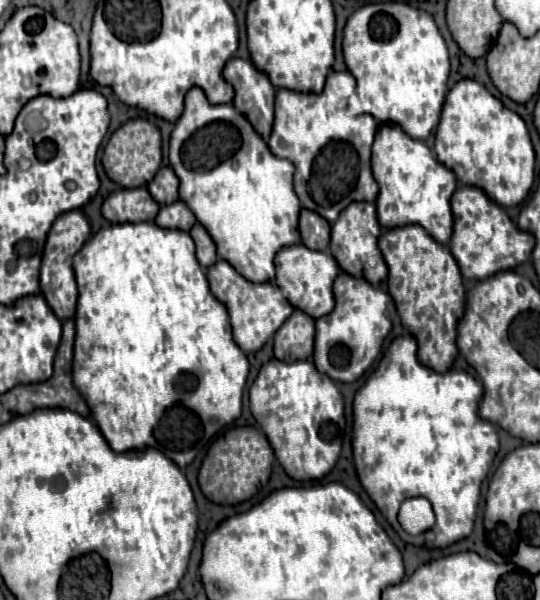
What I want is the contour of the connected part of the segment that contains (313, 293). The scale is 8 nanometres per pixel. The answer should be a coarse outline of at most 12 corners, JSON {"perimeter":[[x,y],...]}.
{"perimeter":[[289,245],[275,255],[277,285],[319,319],[335,307],[329,253]]}

